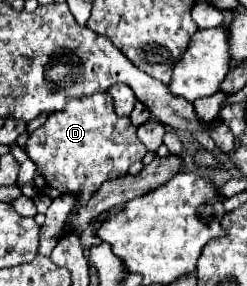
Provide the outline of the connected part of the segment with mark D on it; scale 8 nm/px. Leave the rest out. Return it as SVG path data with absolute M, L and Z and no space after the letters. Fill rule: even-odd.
M96 93L96 95L90 95L90 97L72 97L70 101L66 101L66 109L64 109L64 111L60 111L60 113L50 113L48 119L46 119L46 123L44 123L42 127L38 127L38 129L28 137L28 141L26 141L26 153L28 153L28 157L36 163L36 177L34 177L36 189L38 189L40 193L52 197L52 199L58 197L58 195L62 195L62 193L76 193L76 203L74 203L76 209L78 209L78 205L86 205L86 201L100 189L100 185L102 185L104 181L110 181L110 179L120 177L120 175L126 175L128 169L130 169L130 165L132 165L134 161L140 161L140 159L146 155L146 151L148 151L146 145L142 145L142 141L138 141L136 127L132 125L130 117L118 117L118 115L114 113L114 101L110 101L110 95L108 95L108 93Z

